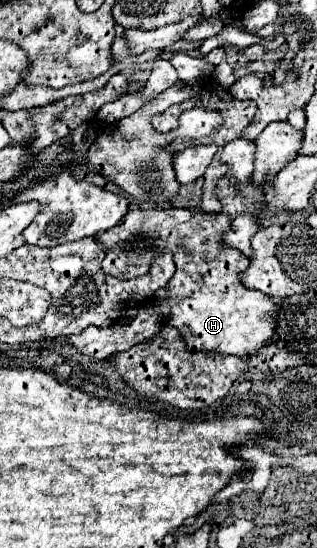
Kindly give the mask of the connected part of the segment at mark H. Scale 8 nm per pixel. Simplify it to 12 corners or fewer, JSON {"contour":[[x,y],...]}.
{"contour":[[130,210],[96,236],[108,276],[151,298],[190,352],[258,354],[280,306],[248,290],[226,214]]}

